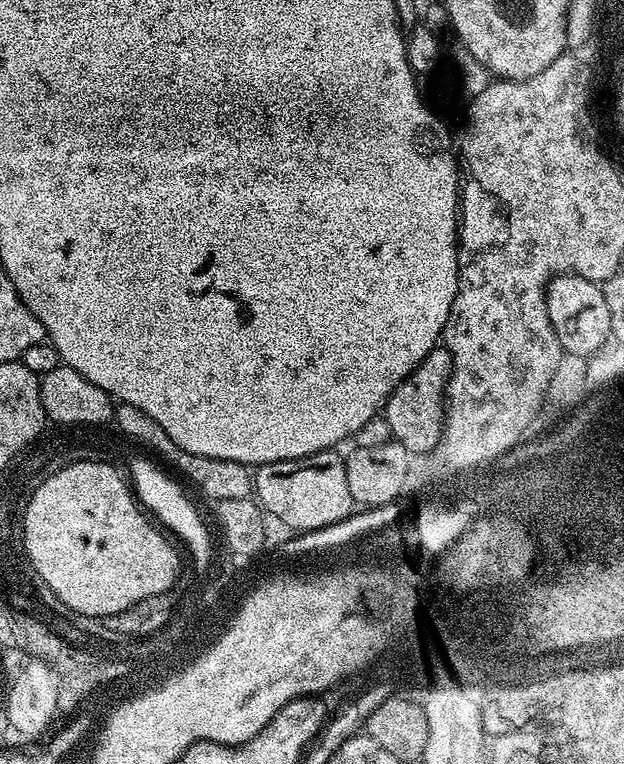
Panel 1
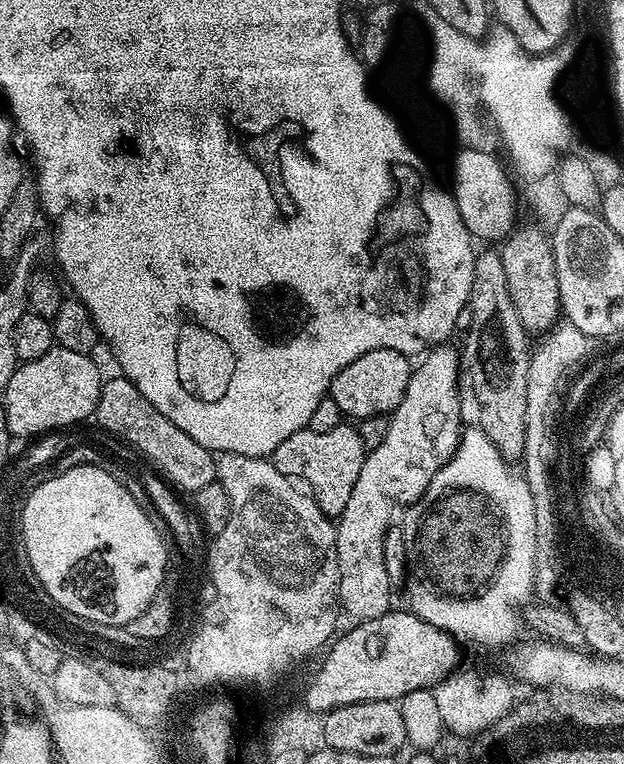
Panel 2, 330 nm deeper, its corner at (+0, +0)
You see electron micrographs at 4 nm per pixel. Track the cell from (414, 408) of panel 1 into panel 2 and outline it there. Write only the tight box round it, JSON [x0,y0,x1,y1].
[330,350,414,421]

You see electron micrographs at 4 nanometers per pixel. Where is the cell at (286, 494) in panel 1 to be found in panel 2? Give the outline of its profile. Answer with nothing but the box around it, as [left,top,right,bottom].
[270,423,366,518]

